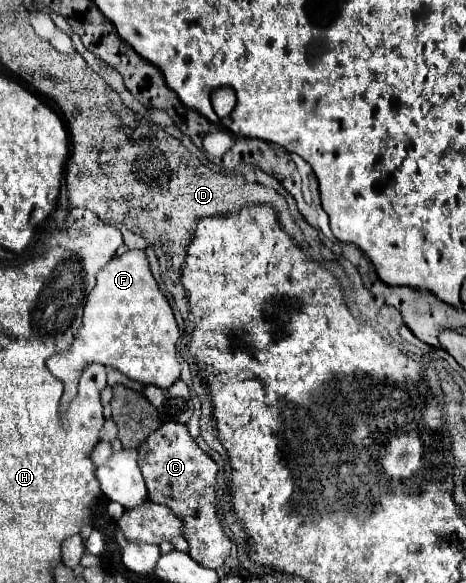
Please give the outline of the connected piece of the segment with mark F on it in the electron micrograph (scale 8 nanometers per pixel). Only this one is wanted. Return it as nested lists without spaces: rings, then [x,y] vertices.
[[[126,251],[122,257],[114,257],[96,275],[96,287],[88,295],[82,327],[76,333],[72,347],[46,361],[50,373],[64,383],[62,407],[68,407],[74,399],[78,377],[82,375],[82,369],[92,363],[112,367],[142,385],[168,389],[180,379],[180,363],[176,361],[178,335],[172,307],[158,289],[146,255],[142,251]]]

